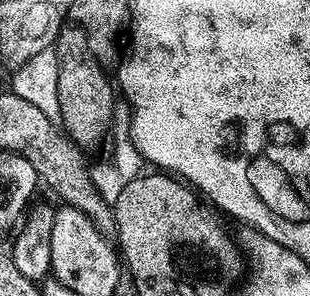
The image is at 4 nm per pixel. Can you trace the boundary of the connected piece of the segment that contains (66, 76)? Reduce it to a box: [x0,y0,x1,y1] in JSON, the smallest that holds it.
[53,22,117,146]

